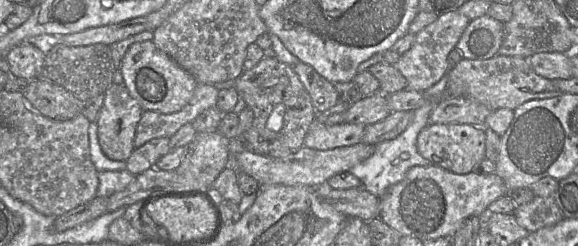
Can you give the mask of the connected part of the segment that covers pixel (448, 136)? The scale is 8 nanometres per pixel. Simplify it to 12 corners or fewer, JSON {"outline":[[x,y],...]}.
{"outline":[[428,124],[419,154],[456,174],[485,156],[485,126]]}

